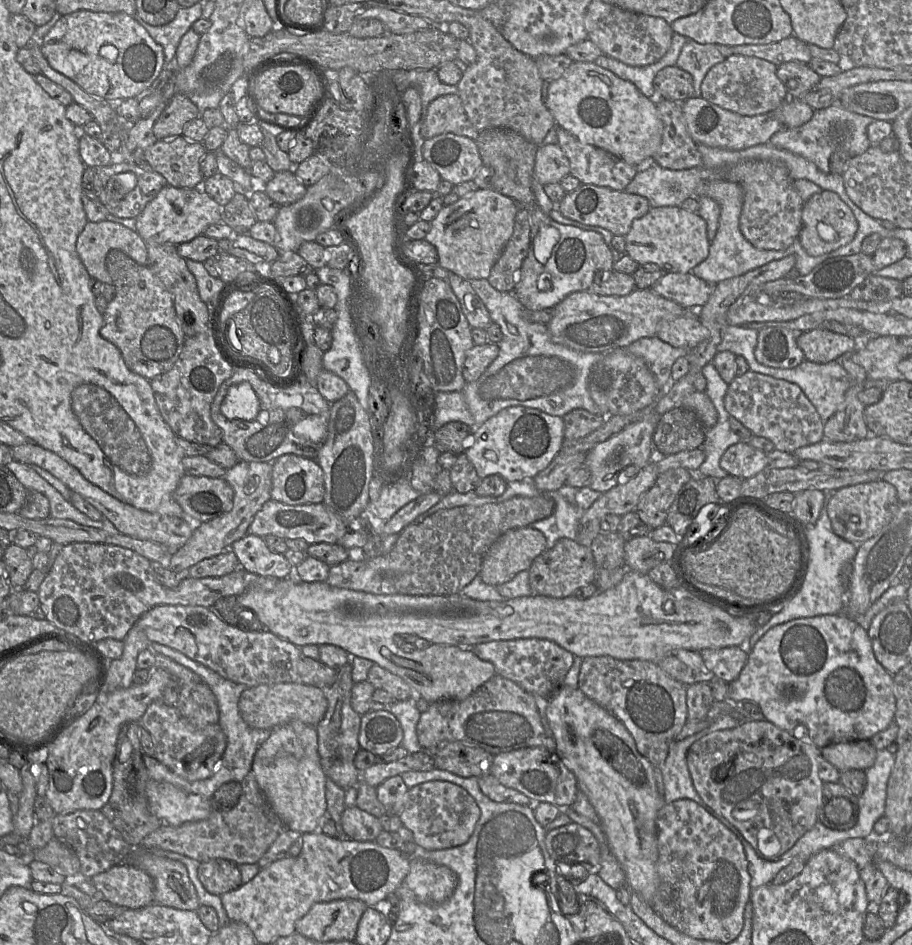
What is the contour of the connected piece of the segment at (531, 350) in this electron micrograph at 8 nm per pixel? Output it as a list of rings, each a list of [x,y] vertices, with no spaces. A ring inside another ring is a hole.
[[[487,279],[468,281],[503,334],[495,360],[477,380],[466,383],[462,390],[476,426],[511,406],[535,408],[560,417],[578,408],[592,414],[604,414],[590,395],[588,381],[592,369],[606,353],[580,352],[554,343],[547,325],[530,321],[527,318],[530,310],[513,292],[499,291]]]

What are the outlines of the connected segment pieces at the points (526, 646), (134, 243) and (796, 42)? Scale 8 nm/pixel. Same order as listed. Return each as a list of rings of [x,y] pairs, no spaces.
[[[541,638],[490,641],[477,644],[471,647],[471,650],[480,659],[492,663],[496,674],[513,681],[525,692],[541,696],[545,699],[548,699],[561,685],[564,685],[563,682],[565,676],[570,670],[575,657],[572,653],[562,648],[557,643]]]
[[[88,221],[77,238],[76,251],[90,277],[105,284],[112,284],[105,264],[106,256],[110,250],[120,250],[137,264],[148,265],[147,244],[135,230],[113,221]]]
[[[792,35],[770,44],[743,44],[732,46],[733,55],[746,55],[765,59],[776,66],[788,61],[808,64],[812,59],[808,45]]]

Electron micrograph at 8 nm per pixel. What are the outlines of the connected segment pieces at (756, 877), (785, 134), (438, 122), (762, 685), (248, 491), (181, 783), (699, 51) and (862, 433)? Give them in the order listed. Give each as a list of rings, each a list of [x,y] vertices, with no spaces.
[[[703,807],[703,809],[705,809],[708,813],[719,820],[724,826],[726,826],[731,832],[733,832],[742,843],[748,861],[748,872],[751,877],[751,889],[756,889],[771,883],[777,873],[792,862],[792,858],[782,856],[776,860],[766,860],[764,862],[760,861],[761,857],[755,852],[755,850],[745,840],[741,833],[739,833],[733,826],[728,823],[728,820],[723,819],[715,812],[705,807]]]
[[[840,105],[815,110],[811,119],[796,128],[782,127],[769,143],[777,148],[788,150],[816,164],[824,173],[829,173],[829,157],[837,148],[844,149],[850,158],[863,154],[871,147],[867,137],[867,127],[874,119],[848,111]]]
[[[457,94],[434,99],[427,108],[421,135],[429,139],[439,134],[453,133],[476,140],[479,132],[468,119],[462,101]]]
[[[843,613],[797,618],[769,629],[750,649],[739,676],[729,683],[728,701],[757,703],[767,721],[797,733],[819,749],[840,742],[870,740],[894,722],[896,711],[893,676],[876,660],[864,627]]]
[[[239,461],[228,469],[224,479],[234,490],[232,509],[203,523],[194,523],[194,531],[189,540],[165,561],[165,567],[175,573],[189,569],[199,561],[219,555],[232,548],[232,544],[249,533],[249,527],[263,504],[271,499],[272,462]]]
[[[152,642],[150,643],[150,648],[153,649],[156,653],[161,653],[172,660],[176,661],[177,663],[184,665],[185,667],[189,668],[196,674],[198,674],[211,688],[213,693],[215,694],[218,702],[219,708],[219,722],[218,724],[222,728],[223,732],[227,738],[227,746],[224,751],[224,754],[218,763],[218,768],[216,772],[203,780],[195,780],[189,781],[171,769],[169,769],[166,765],[161,763],[156,757],[149,756],[143,753],[143,760],[148,770],[148,774],[150,779],[161,781],[161,782],[168,782],[173,784],[174,786],[184,790],[188,793],[200,794],[204,797],[211,799],[215,793],[215,791],[225,782],[228,781],[238,781],[241,783],[243,778],[252,771],[252,763],[254,755],[261,744],[263,744],[266,739],[270,736],[271,730],[267,729],[258,729],[250,727],[241,717],[239,711],[239,699],[241,693],[248,688],[244,684],[239,684],[228,680],[221,676],[219,673],[215,672],[214,670],[210,669],[209,667],[205,666],[204,664],[195,661],[185,654],[168,647],[166,645]]]
[[[687,38],[681,49],[676,65],[692,75],[695,97],[701,96],[701,84],[709,69],[725,59],[717,46],[700,44]]]
[[[845,354],[840,358],[840,363],[850,378],[850,387],[846,391],[845,399],[834,415],[824,422],[824,439],[832,442],[851,442],[865,439],[871,435],[866,424],[864,409],[865,405],[860,400],[860,392],[864,390],[864,384],[867,380],[865,369],[851,359],[851,354]]]

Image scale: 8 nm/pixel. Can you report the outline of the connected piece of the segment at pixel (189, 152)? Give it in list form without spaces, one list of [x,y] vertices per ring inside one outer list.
[[[184,136],[156,141],[144,152],[145,164],[162,175],[168,185],[176,188],[201,188],[204,181],[200,170],[200,162],[208,151],[202,142],[193,142]]]

